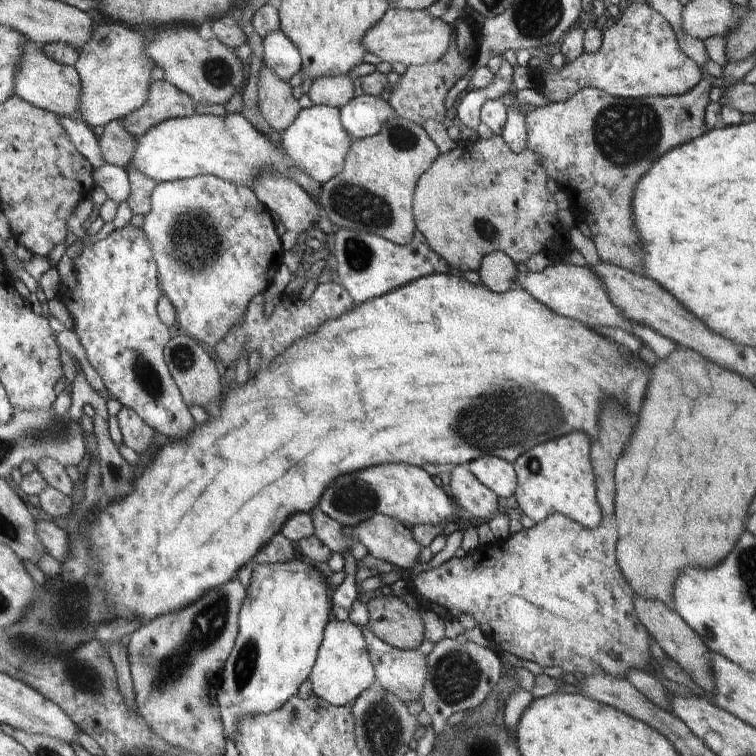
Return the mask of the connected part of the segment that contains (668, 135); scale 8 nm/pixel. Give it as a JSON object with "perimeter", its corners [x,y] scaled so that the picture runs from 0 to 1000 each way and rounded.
{"perimeter":[[[931,97],[927,107],[902,127],[852,128],[824,131],[802,120],[775,115],[757,130],[742,136],[730,136],[694,151],[697,196],[709,200],[717,209],[725,235],[733,235],[754,262],[757,278],[766,291],[776,294],[783,306],[783,319],[796,345],[856,365],[852,357],[849,313],[837,290],[837,259],[845,237],[881,202],[896,193],[929,180],[934,171],[933,146],[939,135],[937,126],[944,115],[946,103]]]}

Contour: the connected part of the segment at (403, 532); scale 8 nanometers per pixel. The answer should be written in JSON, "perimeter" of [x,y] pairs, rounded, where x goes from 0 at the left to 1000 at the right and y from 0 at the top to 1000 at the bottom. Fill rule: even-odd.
{"perimeter":[[[504,680],[474,692],[466,701],[466,709],[484,722],[492,735],[534,755],[548,749],[558,728],[542,700],[529,689]]]}

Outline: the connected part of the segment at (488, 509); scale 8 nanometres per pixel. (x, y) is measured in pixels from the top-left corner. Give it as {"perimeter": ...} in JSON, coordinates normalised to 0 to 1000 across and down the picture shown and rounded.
{"perimeter":[[[594,614],[589,618],[595,622],[595,646],[604,668],[635,688],[649,687],[656,676],[661,676],[657,653],[616,622],[615,615]]]}

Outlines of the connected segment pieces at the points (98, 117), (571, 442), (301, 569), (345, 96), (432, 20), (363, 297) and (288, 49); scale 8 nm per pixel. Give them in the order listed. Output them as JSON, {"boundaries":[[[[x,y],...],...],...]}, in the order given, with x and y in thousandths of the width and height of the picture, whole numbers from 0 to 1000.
{"boundaries":[[[[156,29],[124,34],[120,52],[106,66],[98,90],[107,103],[107,139],[104,152],[107,159],[122,167],[140,167],[146,160],[168,155],[173,148],[183,146],[197,131],[197,114],[202,103],[200,95],[206,83],[193,71],[197,53],[177,40],[171,40]]],[[[759,570],[729,582],[687,603],[680,611],[684,644],[680,656],[688,675],[713,692],[731,680],[755,685],[772,698],[786,700],[799,692],[788,656],[787,627],[780,608],[782,581],[776,574]]],[[[384,739],[372,745],[336,747],[325,791],[316,810],[315,839],[302,873],[292,889],[292,906],[287,918],[288,937],[298,972],[308,979],[316,950],[325,946],[352,944],[373,934],[389,921],[409,897],[418,876],[430,831],[437,820],[439,779],[430,769],[427,749],[415,750],[402,741]]],[[[423,102],[411,108],[407,130],[415,139],[434,139],[446,144],[458,140],[468,127],[463,102]]],[[[516,11],[500,28],[500,32],[491,36],[491,38],[484,44],[480,57],[485,63],[485,69],[497,71],[497,74],[501,74],[508,82],[532,83],[534,87],[562,86],[579,82],[579,79],[590,71],[590,67],[599,56],[599,37],[599,33],[594,33],[585,25],[577,24],[567,16],[556,12],[542,13]]],[[[450,300],[439,308],[437,323],[447,347],[450,373],[472,402],[508,392],[558,366],[595,362],[594,349],[566,325],[560,310],[550,302],[541,324],[525,324],[496,310]]],[[[356,41],[348,52],[348,85],[381,110],[398,91],[398,71],[372,41]]]]}

